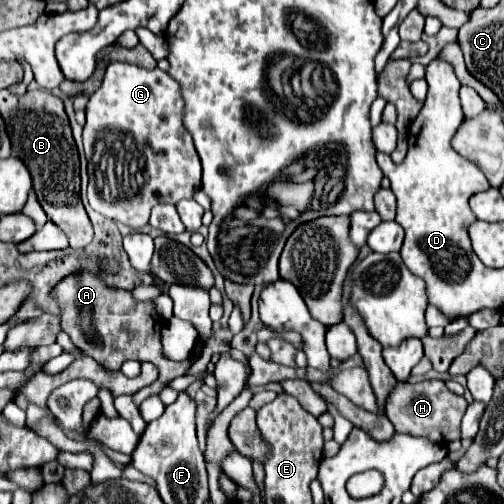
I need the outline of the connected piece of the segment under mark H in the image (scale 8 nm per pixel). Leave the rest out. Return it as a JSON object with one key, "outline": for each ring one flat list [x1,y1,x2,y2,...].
{"outline":[[428,379,414,385,398,381,386,397,386,415,394,423,396,433,426,437,442,445,460,437,460,421,466,407,466,399,448,391,440,379]]}

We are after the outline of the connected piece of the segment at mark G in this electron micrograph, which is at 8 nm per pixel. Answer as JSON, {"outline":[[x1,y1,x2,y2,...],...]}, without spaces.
{"outline":[[112,61,108,67,106,67,106,73,104,73,104,79,102,79,102,85,98,91,92,93,88,105,86,105,86,125,84,125,84,151,86,151,86,159,88,159,88,175,90,175,90,183,88,183,88,203,94,211,102,213,104,217,110,217,114,221,120,221,132,229,142,229,146,223,148,223,148,217,150,217,150,209,158,203,178,203,180,199,192,199,192,195,200,189,200,179,202,179,202,167,200,167,200,159,198,159,198,153,194,149,194,143,192,143,192,137,188,135,188,131,184,129,182,125,182,99,180,99,180,87,178,83,162,69,142,69,142,67,136,67,136,65,130,65,130,63,124,63,124,61]]}

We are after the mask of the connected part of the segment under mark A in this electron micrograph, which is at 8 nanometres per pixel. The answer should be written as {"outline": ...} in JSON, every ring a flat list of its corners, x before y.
{"outline":[[80,271,64,277,52,291,50,297,56,299,60,307,60,327,70,335,72,343,84,353,96,359,100,365,112,371,120,370,127,360,148,361,158,367,158,379,133,395,137,407,150,395,160,391,174,377,186,375,192,367,192,359,170,361,162,351,160,315,154,311,151,301,136,302,130,291,110,287,100,275,90,271]]}

